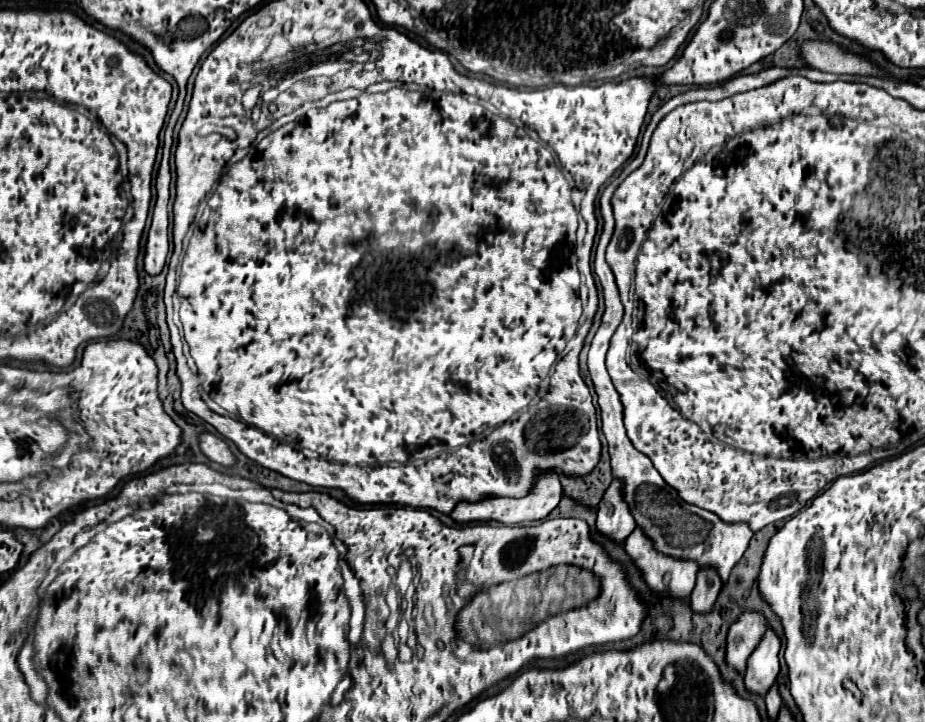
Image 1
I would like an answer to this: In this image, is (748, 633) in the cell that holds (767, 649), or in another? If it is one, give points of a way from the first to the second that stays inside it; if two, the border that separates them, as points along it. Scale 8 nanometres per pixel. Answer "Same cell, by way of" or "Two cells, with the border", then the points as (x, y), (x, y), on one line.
Two cells, with the border (744, 674), (748, 658), (750, 658), (752, 652), (760, 644), (762, 636), (764, 636), (767, 629)

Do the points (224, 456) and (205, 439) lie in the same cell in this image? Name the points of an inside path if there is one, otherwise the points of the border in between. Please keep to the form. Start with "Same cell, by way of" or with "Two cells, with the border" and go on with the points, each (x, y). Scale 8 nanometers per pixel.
Same cell, by way of (211, 451)

